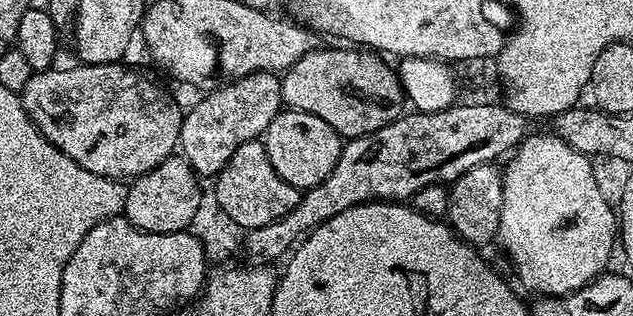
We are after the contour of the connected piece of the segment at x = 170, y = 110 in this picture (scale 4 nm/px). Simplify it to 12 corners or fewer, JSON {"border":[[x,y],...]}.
{"border":[[124,63],[33,72],[36,130],[94,175],[177,152],[182,109]]}

